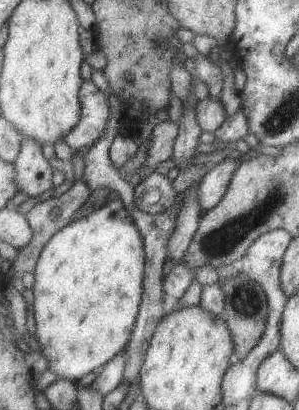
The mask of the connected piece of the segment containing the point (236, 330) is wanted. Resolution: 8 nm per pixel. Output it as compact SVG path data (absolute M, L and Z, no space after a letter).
M238 267L233 272L235 273L232 273L233 276L225 280L220 279L218 282L225 291L224 317L234 338L235 353L239 360L243 360L265 336L269 324L269 297L264 287L255 282L246 272Z

